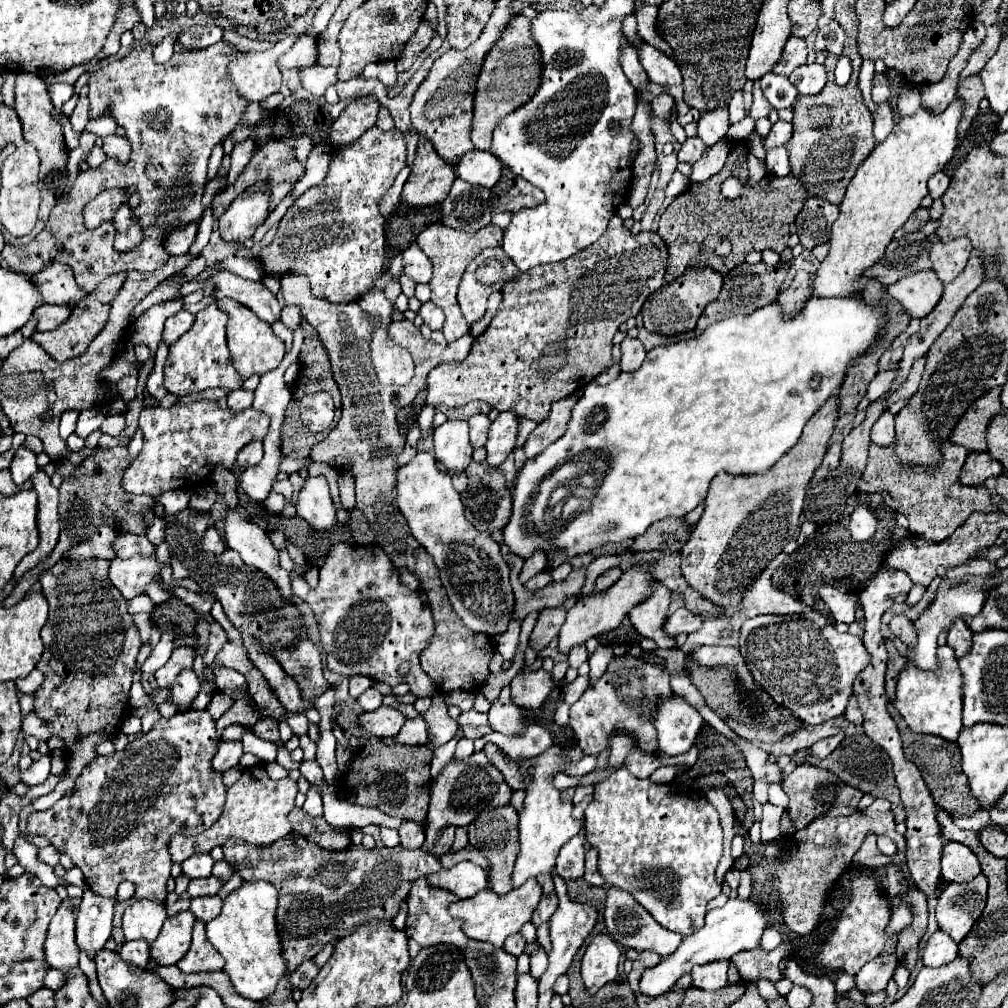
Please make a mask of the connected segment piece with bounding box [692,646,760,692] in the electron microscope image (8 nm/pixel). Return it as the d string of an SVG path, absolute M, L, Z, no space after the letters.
M698 646L692 650L692 656L698 660L698 664L702 666L722 666L722 668L736 668L736 674L738 678L742 680L742 684L754 692L754 690L760 690L756 686L756 682L752 680L744 660L742 660L742 654L738 652L738 648L732 648L732 646Z

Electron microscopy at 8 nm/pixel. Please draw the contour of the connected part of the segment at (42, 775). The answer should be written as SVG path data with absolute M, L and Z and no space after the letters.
M42 756L40 760L32 762L32 766L22 772L22 782L28 786L36 786L40 782L44 782L50 776L50 756Z

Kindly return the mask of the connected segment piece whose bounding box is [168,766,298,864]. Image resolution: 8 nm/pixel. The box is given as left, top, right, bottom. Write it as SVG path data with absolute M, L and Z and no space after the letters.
M252 766L242 770L242 778L228 788L222 816L210 828L206 828L196 836L174 834L170 838L168 850L170 850L172 862L180 864L198 852L210 852L214 846L220 846L222 842L226 842L228 836L238 836L248 844L256 844L256 846L266 846L266 844L272 844L274 840L280 840L282 836L288 836L292 832L292 826L286 814L294 808L296 792L298 792L298 784L292 778L272 780L262 766Z

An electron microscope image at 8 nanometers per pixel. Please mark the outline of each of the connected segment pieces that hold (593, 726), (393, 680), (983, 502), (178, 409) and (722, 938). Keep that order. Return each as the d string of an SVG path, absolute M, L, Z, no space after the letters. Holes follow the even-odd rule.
M614 656L608 664L608 670L598 680L590 680L586 692L570 708L570 726L576 734L580 750L584 754L596 756L598 752L606 750L606 736L610 734L610 728L626 728L628 732L636 732L638 740L646 744L642 750L652 754L650 744L654 744L654 726L650 720L642 720L642 708L654 704L654 700L660 696L672 694L668 678L670 674L666 668L650 664L642 658Z
M336 544L324 566L320 568L320 582L316 588L310 588L302 576L292 580L292 590L304 602L310 604L318 628L320 628L320 642L326 652L326 668L340 676L368 676L376 682L386 682L388 686L396 686L406 682L416 696L430 696L436 690L436 684L424 674L420 668L418 656L430 644L434 634L434 620L430 606L424 602L422 594L406 588L398 580L398 572L390 564L390 558L382 552L380 546L362 546L362 544ZM410 662L410 672L400 674L400 664Z
M870 444L870 456L868 466L858 482L860 492L878 492L882 494L888 508L894 512L904 514L910 520L910 532L918 538L924 538L928 542L942 542L946 540L966 518L976 512L1000 512L1000 506L996 506L990 500L990 492L986 486L964 486L960 484L960 470L966 462L966 448L958 448L956 444L946 444L942 450L946 456L942 456L942 464L934 468L934 472L902 472L898 468L898 460L894 460L894 446L874 446Z
M196 400L190 404L176 402L170 408L144 408L138 420L144 446L136 460L124 470L122 486L130 494L148 494L152 498L168 490L199 487L207 482L214 466L233 470L238 450L252 440L264 440L268 426L270 418L254 408L232 414L226 406L222 408L210 400ZM204 466L208 468L205 475Z
M730 898L722 908L710 910L706 914L706 924L698 932L686 936L674 954L662 958L662 962L658 966L648 968L642 974L642 980L640 980L642 994L656 998L662 992L668 992L682 974L692 970L694 964L708 964L714 960L730 960L730 956L734 956L736 952L756 948L760 944L766 928L768 928L768 916L756 902L752 902L750 898L748 900Z

